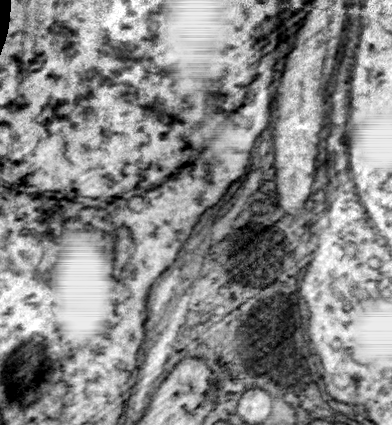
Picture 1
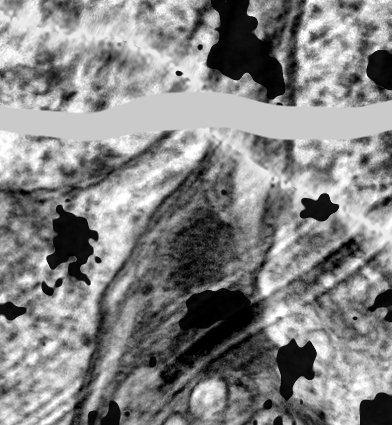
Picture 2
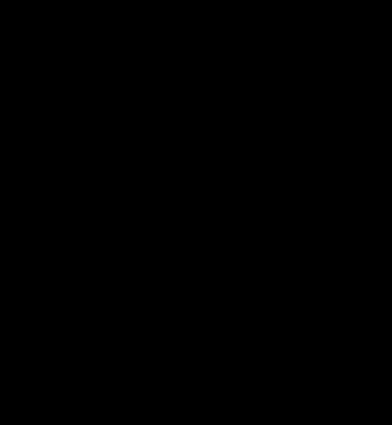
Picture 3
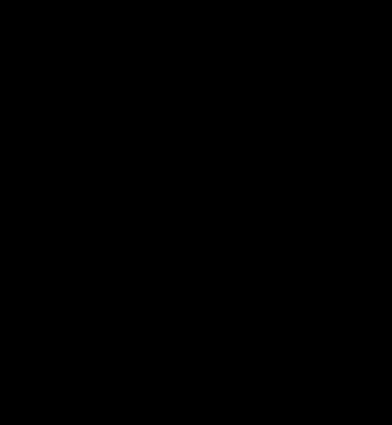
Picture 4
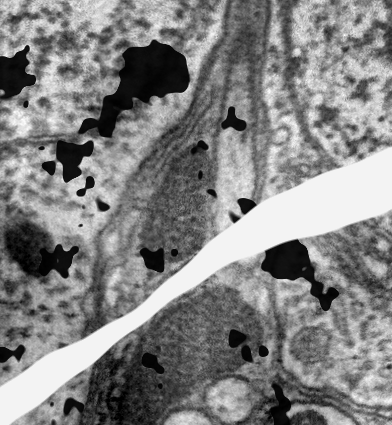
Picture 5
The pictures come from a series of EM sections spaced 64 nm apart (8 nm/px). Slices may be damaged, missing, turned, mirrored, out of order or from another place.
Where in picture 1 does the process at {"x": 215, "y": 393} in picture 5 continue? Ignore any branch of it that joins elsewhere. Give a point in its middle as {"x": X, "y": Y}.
{"x": 255, "y": 405}

